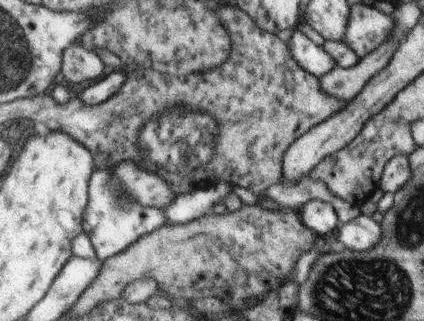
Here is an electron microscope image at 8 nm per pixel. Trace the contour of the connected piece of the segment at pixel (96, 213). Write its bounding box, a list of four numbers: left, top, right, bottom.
[83,168,167,262]

